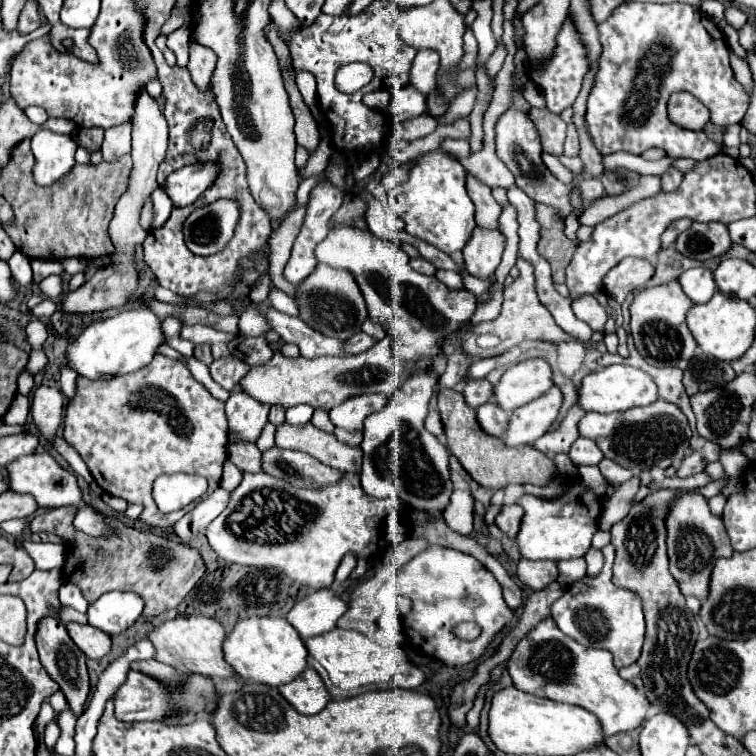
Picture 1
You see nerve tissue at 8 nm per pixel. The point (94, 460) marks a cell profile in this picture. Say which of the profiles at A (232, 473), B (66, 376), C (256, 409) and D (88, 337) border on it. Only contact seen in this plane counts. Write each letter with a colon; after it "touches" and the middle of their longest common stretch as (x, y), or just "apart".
A: touches (221, 471)
B: touches (75, 388)
C: touches (226, 416)
D: touches (117, 375)

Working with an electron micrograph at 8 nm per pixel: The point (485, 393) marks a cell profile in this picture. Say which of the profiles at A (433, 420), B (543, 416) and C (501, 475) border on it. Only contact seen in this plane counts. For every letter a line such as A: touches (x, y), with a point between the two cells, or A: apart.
A: apart
B: apart
C: touches (465, 401)

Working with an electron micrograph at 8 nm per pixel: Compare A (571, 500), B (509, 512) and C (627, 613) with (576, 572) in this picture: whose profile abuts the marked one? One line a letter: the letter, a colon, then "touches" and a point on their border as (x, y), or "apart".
A: touches (570, 558)
B: apart
C: touches (576, 580)

